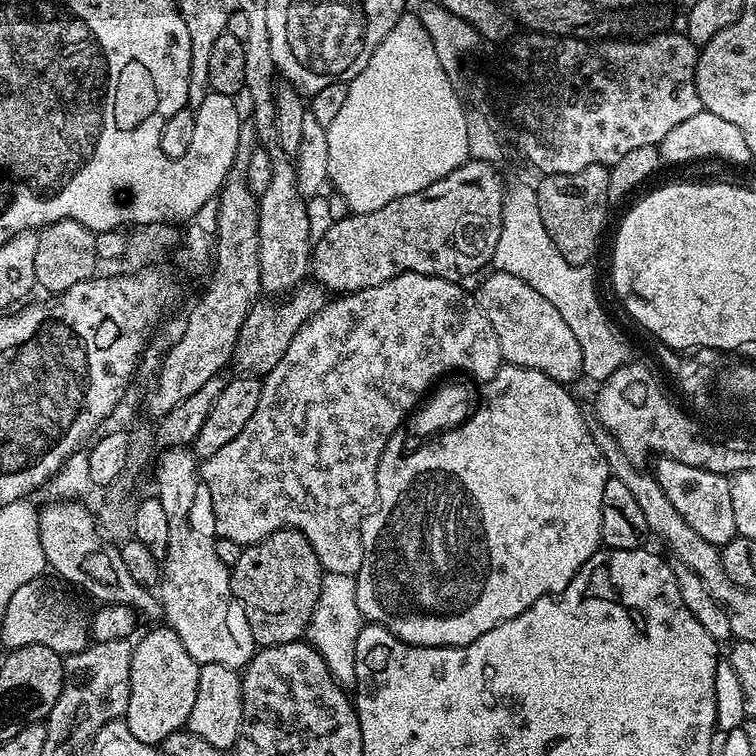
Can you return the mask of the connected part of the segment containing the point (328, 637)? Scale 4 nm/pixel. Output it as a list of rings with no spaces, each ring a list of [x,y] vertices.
[[[325,572],[318,606],[314,606],[314,614],[308,623],[306,640],[318,650],[318,654],[322,654],[330,674],[341,686],[352,686],[356,683],[354,646],[358,646],[361,627],[362,617],[356,601],[355,576]]]

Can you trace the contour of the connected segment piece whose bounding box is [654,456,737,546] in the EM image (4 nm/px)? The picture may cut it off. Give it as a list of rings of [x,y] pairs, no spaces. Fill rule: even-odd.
[[[669,456],[659,457],[655,461],[654,475],[662,486],[666,498],[670,498],[670,506],[686,518],[690,530],[706,542],[723,546],[736,537],[734,526],[734,505],[730,502],[730,480],[727,476],[719,476],[710,470],[702,470],[698,466],[686,466],[686,462],[678,462]]]

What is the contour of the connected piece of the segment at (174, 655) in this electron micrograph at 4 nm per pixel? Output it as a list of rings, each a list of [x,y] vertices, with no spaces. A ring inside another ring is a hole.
[[[160,626],[149,627],[152,629],[135,641],[130,658],[130,702],[122,719],[138,742],[160,746],[166,737],[187,725],[190,710],[194,710],[194,702],[198,698],[202,666],[190,658],[190,650],[182,646],[182,638],[178,638],[174,629],[156,627]]]

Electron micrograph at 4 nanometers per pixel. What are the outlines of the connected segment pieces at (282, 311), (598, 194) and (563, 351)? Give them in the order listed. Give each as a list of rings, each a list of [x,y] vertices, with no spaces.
[[[315,282],[299,284],[291,294],[285,295],[283,298],[261,298],[257,300],[246,314],[246,318],[242,322],[242,330],[238,330],[238,338],[230,359],[231,363],[233,365],[236,363],[240,367],[237,369],[244,374],[267,374],[271,368],[278,366],[278,358],[282,358],[282,354],[286,354],[286,346],[290,346],[294,334],[298,334],[300,327],[311,316],[318,314],[329,300],[329,293]]]
[[[592,163],[575,174],[543,175],[535,185],[538,209],[546,233],[558,248],[558,254],[572,265],[587,265],[600,244],[604,232],[604,215],[610,208],[608,199],[609,167]]]
[[[492,270],[484,278],[478,291],[478,303],[490,326],[494,326],[494,334],[498,334],[501,357],[509,364],[538,370],[565,386],[572,386],[576,379],[581,379],[582,349],[558,310],[537,290],[512,274]]]

